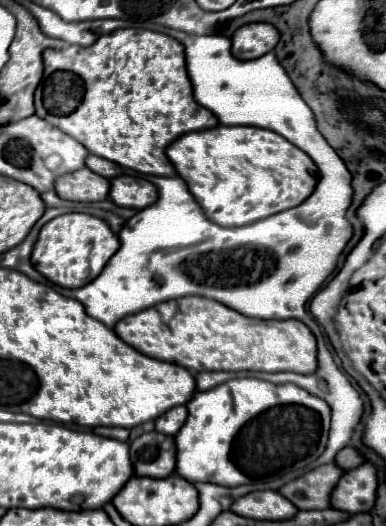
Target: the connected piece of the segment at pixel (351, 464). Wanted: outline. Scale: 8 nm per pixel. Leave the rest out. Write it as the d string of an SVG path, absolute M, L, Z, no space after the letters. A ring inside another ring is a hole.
M348 445L348 447L344 447L338 455L336 455L336 465L338 467L342 467L344 471L350 471L350 469L356 469L358 465L362 465L364 463L364 457L352 447L352 445Z

